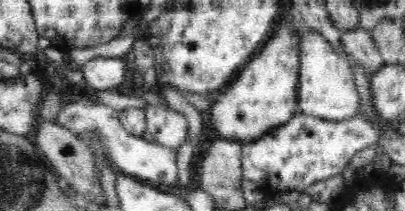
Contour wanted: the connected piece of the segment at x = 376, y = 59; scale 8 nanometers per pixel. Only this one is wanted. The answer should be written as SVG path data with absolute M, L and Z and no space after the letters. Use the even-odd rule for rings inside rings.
M358 28L345 31L341 39L346 55L350 55L352 60L360 63L366 71L374 74L384 65L382 55L380 55L374 39L372 39L370 30Z

